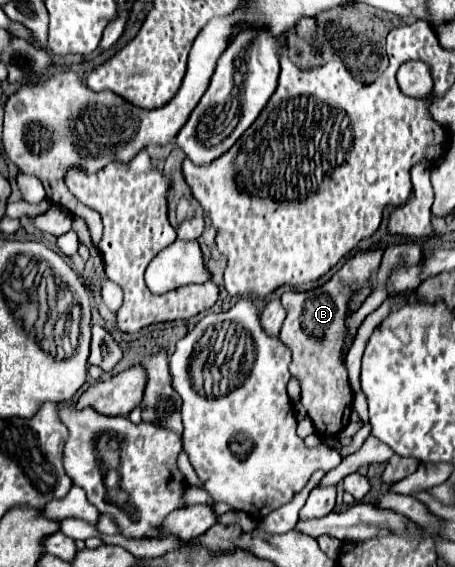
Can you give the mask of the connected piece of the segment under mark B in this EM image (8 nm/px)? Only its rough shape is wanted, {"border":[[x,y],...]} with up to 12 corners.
{"border":[[354,254],[322,286],[284,292],[280,340],[320,438],[348,424],[346,302],[378,270]]}

